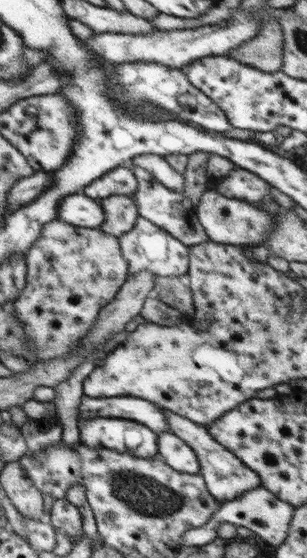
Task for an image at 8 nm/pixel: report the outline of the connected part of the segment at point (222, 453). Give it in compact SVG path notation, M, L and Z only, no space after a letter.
M164 408L166 413L166 421L168 421L168 427L170 432L180 437L182 441L185 441L196 452L200 468L200 475L202 475L210 495L218 501L218 503L224 503L232 501L235 497L242 495L242 492L248 491L252 488L261 487L262 481L258 477L258 473L254 473L250 467L246 467L231 451L228 451L226 447L218 443L210 432L206 430L205 426L198 425L186 416L182 417L170 410Z

